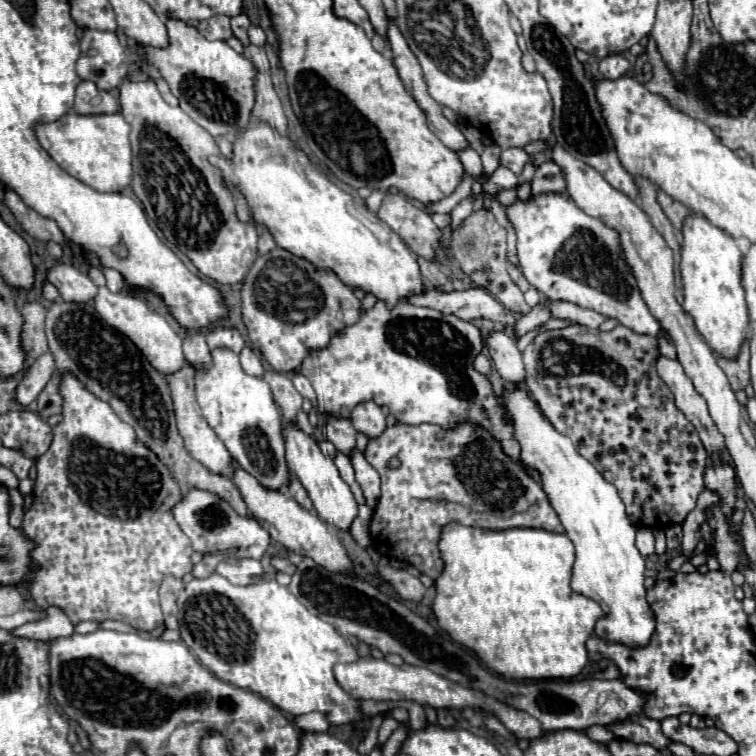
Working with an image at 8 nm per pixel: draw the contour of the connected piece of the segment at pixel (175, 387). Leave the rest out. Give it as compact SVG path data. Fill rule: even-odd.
M184 362L184 366L178 370L178 372L172 372L172 374L164 374L166 382L168 382L168 388L172 392L172 400L174 400L174 412L176 412L176 422L178 422L178 432L180 436L184 438L186 442L186 448L188 452L192 454L192 458L196 458L198 462L202 462L204 466L208 466L212 472L218 472L218 474L226 474L226 476L232 476L232 468L230 468L230 454L224 446L224 442L220 442L220 438L214 434L214 430L208 426L206 418L202 416L202 410L196 402L196 396L194 396L194 366L190 362Z

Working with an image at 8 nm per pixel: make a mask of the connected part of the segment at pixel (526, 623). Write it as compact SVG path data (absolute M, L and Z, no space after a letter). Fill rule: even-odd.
M450 522L440 532L438 550L444 560L444 570L434 582L436 598L432 610L438 626L446 630L452 640L474 650L490 670L512 680L572 678L580 674L588 662L584 644L604 612L594 600L570 588L574 546L566 534L542 528L486 530Z

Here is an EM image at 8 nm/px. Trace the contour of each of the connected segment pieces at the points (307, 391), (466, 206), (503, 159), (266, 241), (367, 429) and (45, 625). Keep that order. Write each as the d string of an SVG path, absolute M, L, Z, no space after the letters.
M294 372L294 374L290 374L290 380L294 382L296 390L298 390L304 398L308 398L308 400L312 400L312 404L316 404L316 394L314 394L314 390L312 390L312 384L310 384L310 380L308 380L304 374Z
M470 194L468 198L464 198L464 200L450 212L450 216L452 216L452 224L450 224L450 226L452 226L452 228L456 228L456 226L472 212L472 200L474 200L474 196Z
M508 148L500 154L500 166L506 166L510 168L514 174L520 174L524 164L528 162L528 154L522 150L522 148Z
M262 230L260 232L260 240L258 240L258 254L268 254L274 248L276 248L276 244L274 244L272 236L266 230Z
M360 402L354 410L352 410L352 424L358 432L366 434L368 438L376 438L384 432L386 428L386 416L382 412L382 408L374 402Z
M50 606L46 610L44 620L28 622L28 624L24 624L20 628L14 628L10 634L18 636L18 638L48 642L48 640L54 640L54 638L60 638L60 636L70 636L72 632L74 632L74 626L68 620L68 616L60 608Z

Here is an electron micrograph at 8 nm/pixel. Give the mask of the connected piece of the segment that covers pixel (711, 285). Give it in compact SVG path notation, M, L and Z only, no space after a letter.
M688 214L682 226L682 260L680 276L684 286L682 310L694 320L696 330L710 344L714 354L734 358L744 342L744 330L748 326L748 310L744 300L744 288L740 284L742 252L736 240L714 226L700 214Z

